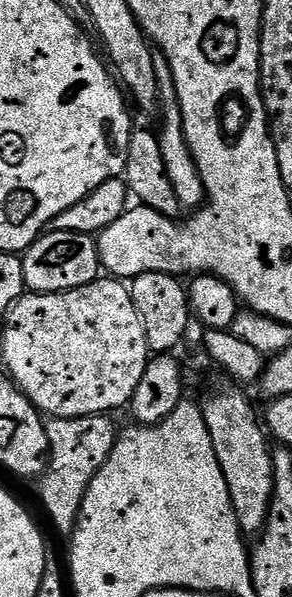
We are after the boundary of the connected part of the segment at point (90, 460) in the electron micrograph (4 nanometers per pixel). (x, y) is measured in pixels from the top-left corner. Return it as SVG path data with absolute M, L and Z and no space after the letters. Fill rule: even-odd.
M91 414L85 418L52 418L47 423L48 428L48 468L39 479L40 502L48 513L48 518L64 533L64 536L71 535L76 528L76 521L82 508L82 500L86 496L86 488L98 476L102 464L110 456L118 437L118 426L111 422L108 414Z

